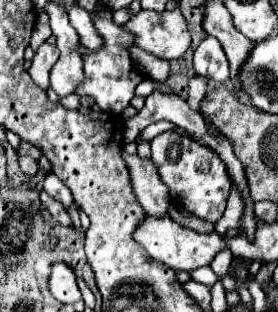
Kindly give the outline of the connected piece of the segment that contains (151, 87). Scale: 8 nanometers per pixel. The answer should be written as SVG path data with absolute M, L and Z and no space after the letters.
M148 80L142 81L135 89L135 96L147 97L149 96L154 90L160 90L166 94L174 93L173 90L166 87L163 83L153 82L150 83Z

